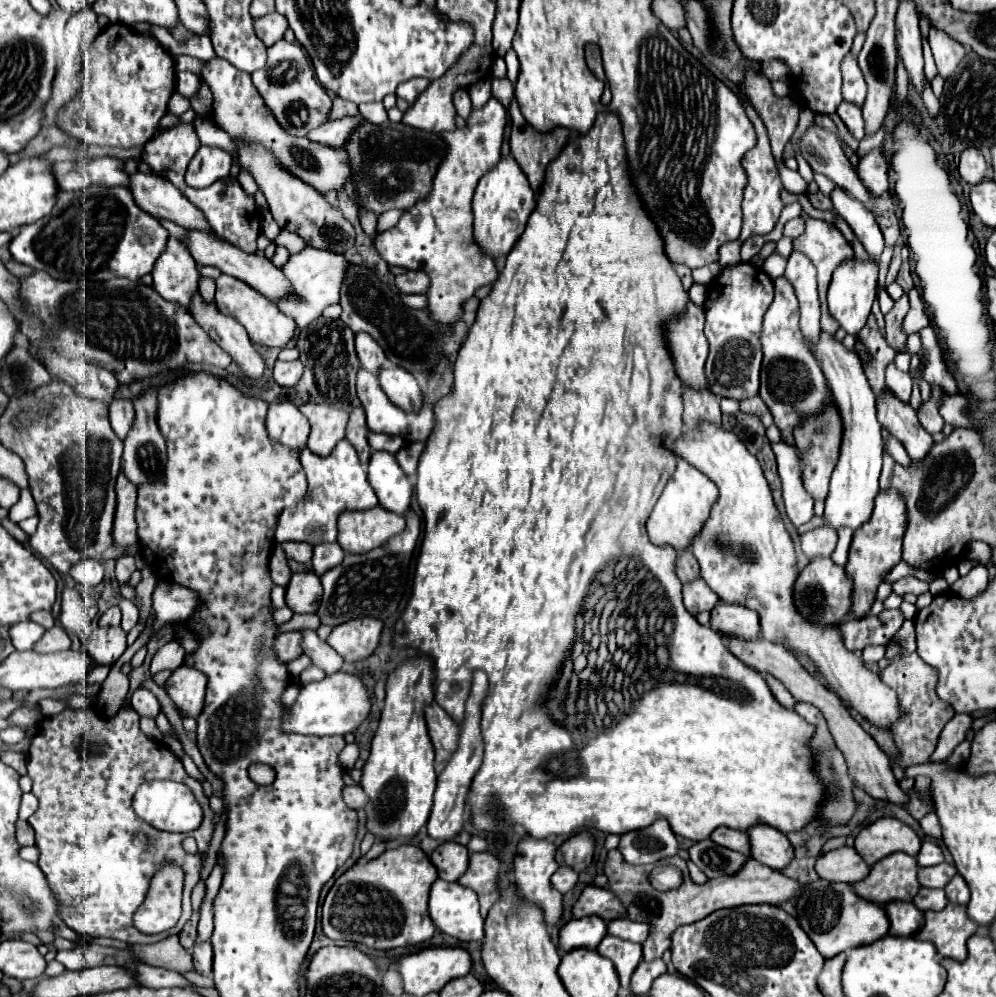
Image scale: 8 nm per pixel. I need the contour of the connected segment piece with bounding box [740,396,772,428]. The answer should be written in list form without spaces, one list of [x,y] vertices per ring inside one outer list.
[[[760,396],[742,400],[742,402],[740,402],[740,410],[746,412],[746,414],[752,414],[752,416],[758,416],[760,422],[762,422],[766,428],[772,426],[772,414],[770,414],[770,410],[766,408],[766,404],[762,402]]]

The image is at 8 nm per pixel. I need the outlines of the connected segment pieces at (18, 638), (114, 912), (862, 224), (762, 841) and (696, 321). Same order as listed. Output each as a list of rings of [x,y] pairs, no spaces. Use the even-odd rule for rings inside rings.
[[[18,622],[10,628],[10,636],[12,636],[12,644],[16,650],[30,650],[34,646],[34,642],[38,642],[44,634],[44,628],[36,622]]]
[[[122,704],[122,708],[110,718],[102,716],[94,706],[86,706],[80,710],[66,708],[60,714],[46,716],[40,722],[38,734],[32,740],[28,750],[28,776],[34,782],[32,792],[38,798],[38,808],[28,818],[28,822],[36,832],[36,846],[40,848],[38,866],[44,870],[48,884],[60,902],[60,918],[68,928],[76,930],[78,934],[106,936],[106,938],[116,938],[128,944],[154,944],[166,936],[178,934],[182,926],[190,920],[190,914],[192,914],[190,894],[194,884],[200,880],[200,868],[202,868],[200,858],[208,850],[208,844],[212,838],[214,814],[208,806],[208,798],[202,792],[202,784],[186,774],[182,762],[162,742],[156,742],[144,736],[138,728],[138,720],[140,716],[128,704]],[[148,778],[150,782],[174,780],[192,788],[194,796],[198,798],[198,804],[202,806],[202,814],[204,814],[202,824],[190,834],[172,834],[172,832],[154,830],[150,824],[142,822],[142,818],[138,818],[136,812],[132,810],[132,794],[136,792],[136,788],[140,788],[140,784],[148,782]],[[186,836],[192,836],[196,840],[198,854],[184,852],[182,840]],[[164,862],[176,862],[186,872],[182,916],[178,924],[168,932],[144,934],[138,928],[134,928],[132,916],[148,892],[148,878]]]
[[[836,186],[830,196],[834,202],[834,208],[852,226],[855,236],[864,244],[866,252],[878,260],[884,250],[884,238],[882,238],[882,232],[876,224],[874,214],[860,200],[852,198],[840,186]]]
[[[758,824],[748,830],[748,836],[752,844],[752,858],[760,860],[764,866],[770,866],[772,870],[784,870],[792,862],[794,848],[782,832]]]
[[[688,302],[686,314],[668,324],[666,340],[676,370],[680,372],[680,380],[684,380],[684,384],[694,390],[708,388],[704,374],[704,362],[708,356],[708,340],[704,336],[704,310]]]

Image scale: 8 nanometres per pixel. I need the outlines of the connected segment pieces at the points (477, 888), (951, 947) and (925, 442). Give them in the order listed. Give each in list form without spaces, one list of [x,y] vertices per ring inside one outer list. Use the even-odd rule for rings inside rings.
[[[476,852],[476,854],[470,854],[470,866],[458,878],[462,886],[468,886],[478,894],[482,916],[488,914],[488,910],[500,896],[496,892],[496,880],[498,880],[500,868],[502,868],[502,862],[498,860],[498,856],[494,856],[492,852]]]
[[[946,904],[940,912],[924,912],[924,918],[924,928],[920,928],[916,940],[932,942],[940,956],[960,962],[966,960],[966,940],[978,930],[978,924],[966,912],[966,906]]]
[[[884,388],[882,396],[878,396],[878,420],[902,442],[914,462],[922,460],[928,454],[928,448],[934,444],[932,436],[922,428],[916,410],[896,398],[888,388]]]

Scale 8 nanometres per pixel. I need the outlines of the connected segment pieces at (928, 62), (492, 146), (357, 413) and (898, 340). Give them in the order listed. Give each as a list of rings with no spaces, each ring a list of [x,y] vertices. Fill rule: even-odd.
[[[926,38],[922,40],[922,44],[924,44],[924,72],[926,72],[928,80],[932,80],[936,76],[936,64],[934,64],[934,58],[932,58],[932,52],[930,52]]]
[[[490,98],[484,108],[472,110],[472,116],[468,118],[468,124],[464,130],[456,132],[444,132],[444,140],[448,140],[448,156],[444,158],[444,164],[440,164],[438,174],[434,178],[434,188],[428,198],[418,202],[414,208],[404,210],[404,216],[400,222],[386,230],[384,234],[376,234],[374,246],[378,254],[390,264],[390,266],[404,266],[408,270],[426,270],[430,276],[430,290],[428,290],[428,308],[432,312],[432,318],[440,324],[454,324],[464,312],[460,304],[474,296],[474,292],[496,280],[498,270],[496,264],[486,258],[480,248],[474,242],[472,236],[472,196],[478,186],[478,180],[500,162],[500,146],[502,146],[502,132],[506,124],[506,112],[502,104],[496,98]]]
[[[358,406],[350,412],[350,422],[346,426],[346,440],[356,448],[360,464],[364,468],[368,466],[368,460],[370,460],[370,454],[372,454],[372,448],[368,444],[368,432],[370,430],[368,430],[368,424],[366,424],[364,410]]]
[[[904,294],[900,300],[894,302],[894,308],[890,314],[886,314],[886,342],[896,350],[896,352],[906,352],[906,340],[908,334],[902,330],[902,320],[908,312],[908,296]]]

